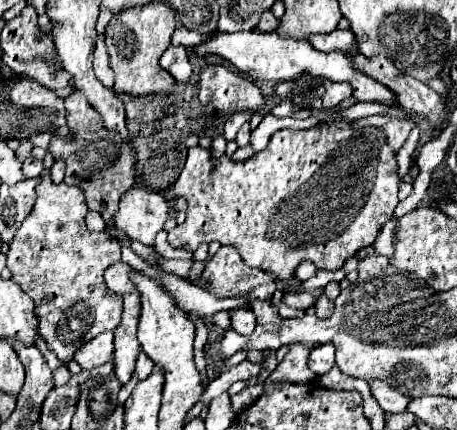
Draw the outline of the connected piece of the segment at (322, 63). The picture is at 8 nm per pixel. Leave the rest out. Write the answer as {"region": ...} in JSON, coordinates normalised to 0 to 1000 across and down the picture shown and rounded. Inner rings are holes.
{"region":[[[470,72],[466,86],[431,109],[422,109],[422,119],[435,133],[449,128],[475,128],[484,137],[497,137],[501,147],[514,151],[514,160],[549,184],[567,184],[567,188],[632,188],[646,174],[659,170],[676,170],[685,179],[711,179],[720,188],[733,193],[764,193],[772,202],[772,226],[777,235],[803,235],[803,240],[838,240],[851,235],[860,240],[864,226],[860,216],[851,216],[851,207],[842,207],[842,198],[834,198],[829,188],[821,188],[816,179],[799,174],[794,165],[786,165],[772,142],[764,142],[764,128],[751,119],[694,119],[685,114],[685,105],[676,105],[672,91],[646,95],[646,91],[619,91],[606,77],[571,77],[571,72],[523,72],[523,77],[484,77]]]}

